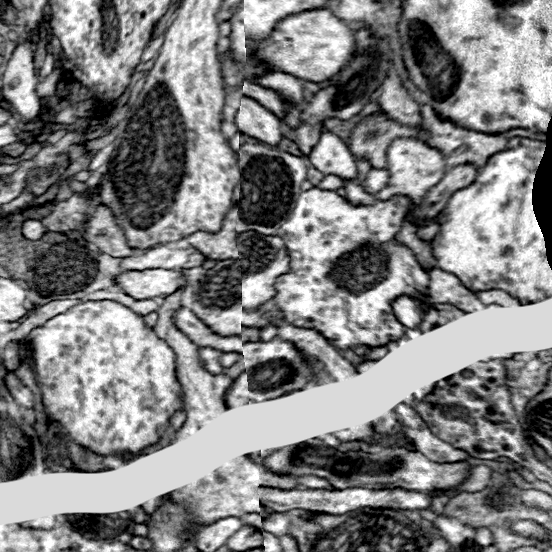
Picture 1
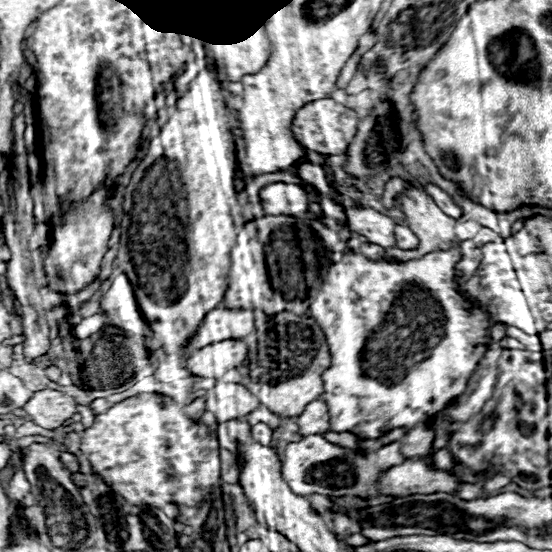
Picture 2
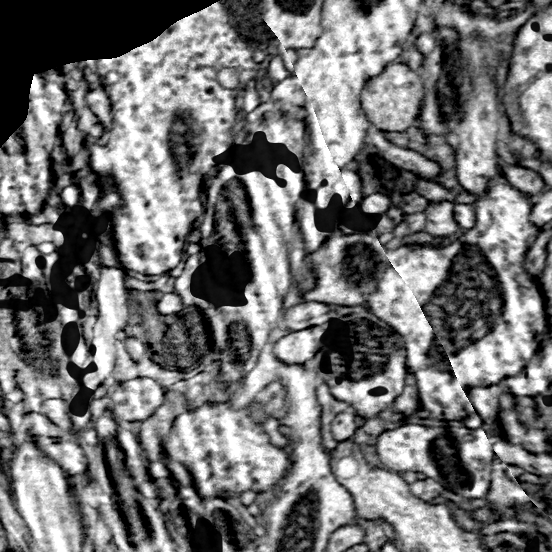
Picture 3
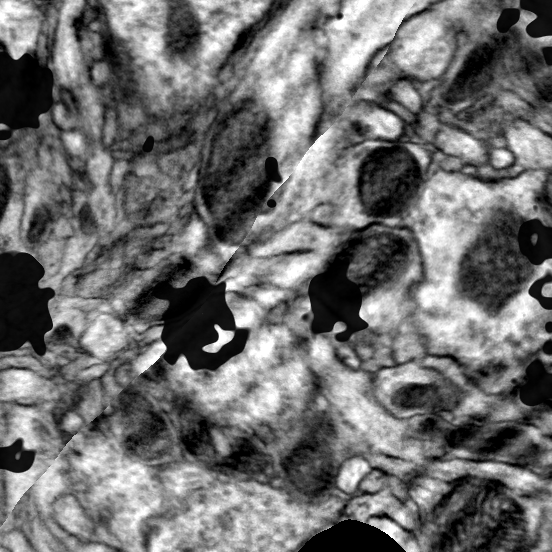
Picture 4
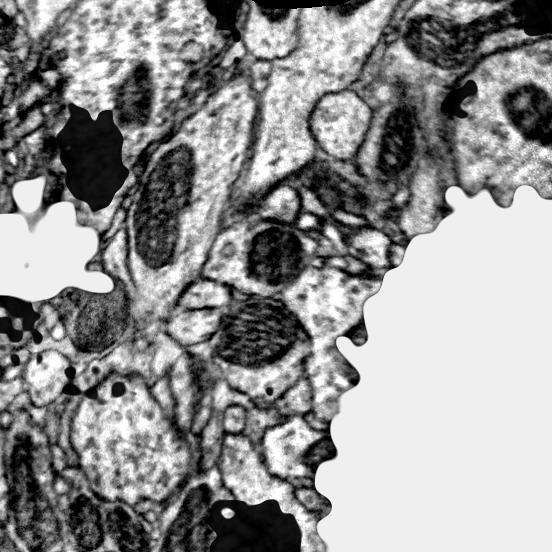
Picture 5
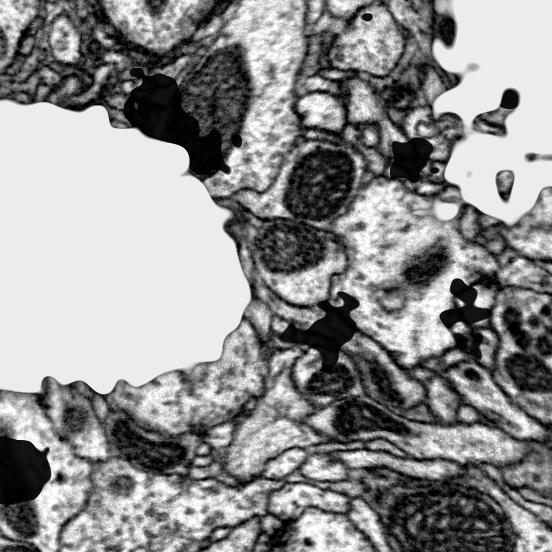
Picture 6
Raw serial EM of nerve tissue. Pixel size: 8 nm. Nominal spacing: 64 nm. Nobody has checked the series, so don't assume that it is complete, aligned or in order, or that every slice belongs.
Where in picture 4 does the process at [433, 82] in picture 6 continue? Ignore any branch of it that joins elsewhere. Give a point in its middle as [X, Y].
[516, 105]

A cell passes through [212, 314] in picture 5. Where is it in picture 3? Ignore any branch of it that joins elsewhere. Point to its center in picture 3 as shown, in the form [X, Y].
[297, 347]

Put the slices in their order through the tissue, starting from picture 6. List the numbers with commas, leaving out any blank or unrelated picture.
6, 1, 4, 2, 5, 3

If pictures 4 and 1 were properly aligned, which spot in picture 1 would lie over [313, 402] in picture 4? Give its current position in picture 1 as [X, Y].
[173, 414]

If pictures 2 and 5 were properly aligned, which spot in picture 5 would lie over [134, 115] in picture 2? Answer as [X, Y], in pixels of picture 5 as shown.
[164, 99]

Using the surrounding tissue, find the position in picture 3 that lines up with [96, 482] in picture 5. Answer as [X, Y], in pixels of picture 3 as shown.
[195, 486]

